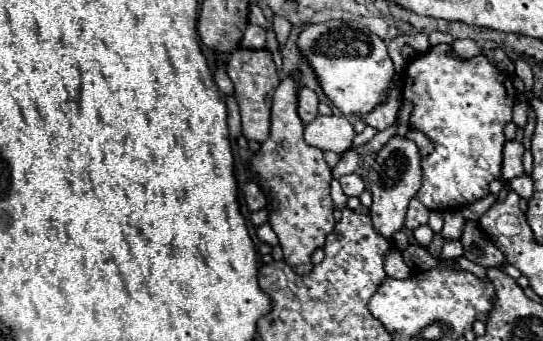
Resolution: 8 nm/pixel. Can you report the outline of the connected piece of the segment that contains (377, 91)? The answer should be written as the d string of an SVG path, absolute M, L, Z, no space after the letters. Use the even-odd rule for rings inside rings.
M331 19L307 25L297 39L297 47L313 67L327 99L343 115L365 115L381 99L393 77L393 63L387 45L359 21Z

